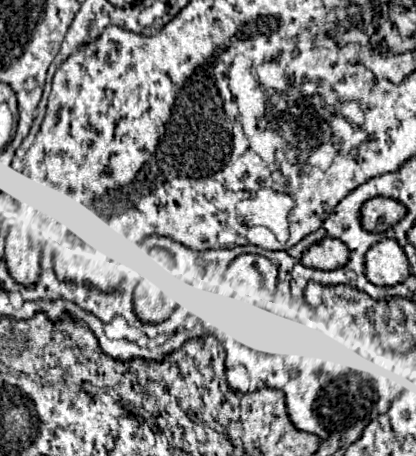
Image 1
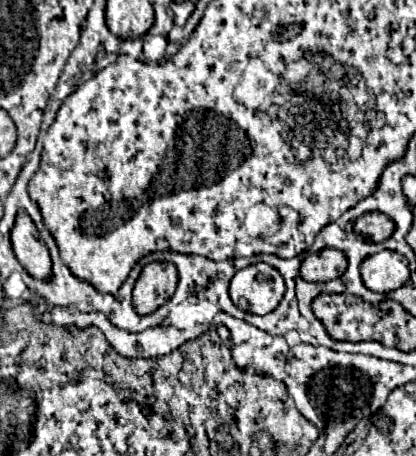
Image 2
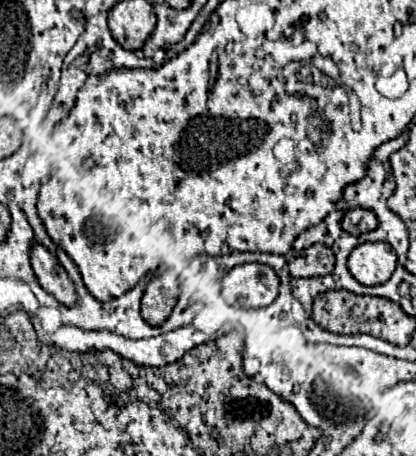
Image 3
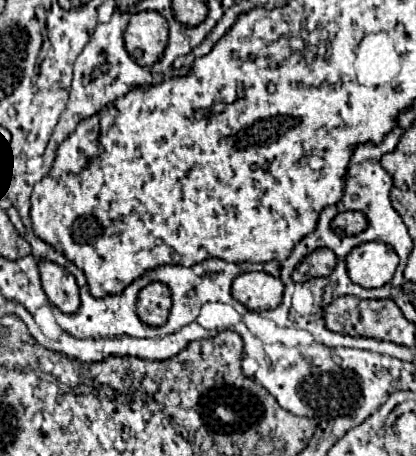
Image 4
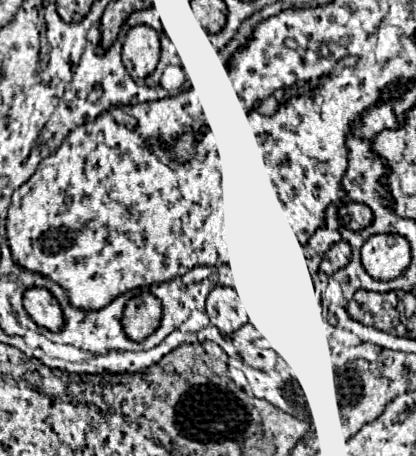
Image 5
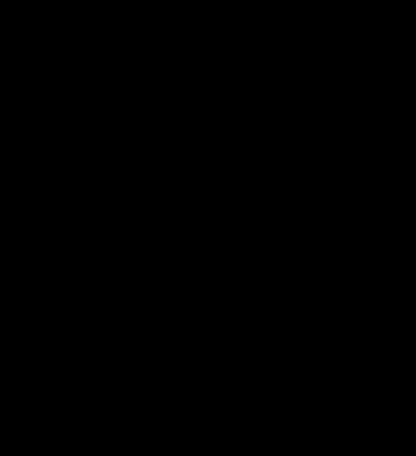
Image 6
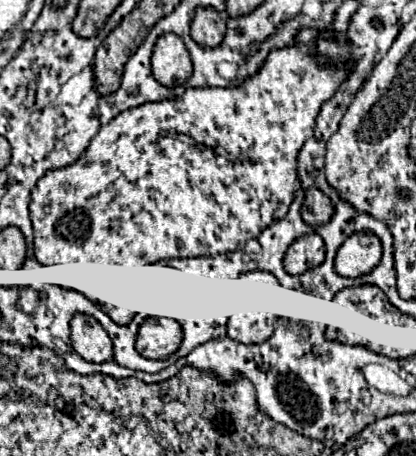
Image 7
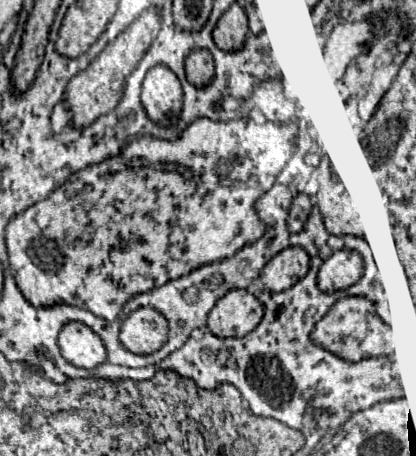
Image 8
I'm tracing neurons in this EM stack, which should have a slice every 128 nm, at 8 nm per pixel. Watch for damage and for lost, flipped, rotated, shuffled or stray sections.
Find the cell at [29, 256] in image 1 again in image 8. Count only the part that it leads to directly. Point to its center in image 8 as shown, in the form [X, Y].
[80, 345]

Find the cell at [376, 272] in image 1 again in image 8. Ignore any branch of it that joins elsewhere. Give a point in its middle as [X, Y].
[343, 269]

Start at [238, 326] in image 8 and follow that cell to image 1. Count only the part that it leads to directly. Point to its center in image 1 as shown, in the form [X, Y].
[252, 278]

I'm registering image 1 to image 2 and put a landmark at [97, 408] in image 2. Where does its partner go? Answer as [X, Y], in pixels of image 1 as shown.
[99, 423]

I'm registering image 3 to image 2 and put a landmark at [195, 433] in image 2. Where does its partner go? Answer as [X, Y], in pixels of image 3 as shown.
[201, 437]

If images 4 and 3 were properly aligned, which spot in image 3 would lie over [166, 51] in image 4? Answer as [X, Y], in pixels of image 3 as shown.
[160, 47]

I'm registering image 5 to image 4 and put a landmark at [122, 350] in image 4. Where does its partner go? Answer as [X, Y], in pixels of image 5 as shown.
[103, 356]

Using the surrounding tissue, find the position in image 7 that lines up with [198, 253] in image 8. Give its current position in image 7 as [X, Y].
[221, 226]

